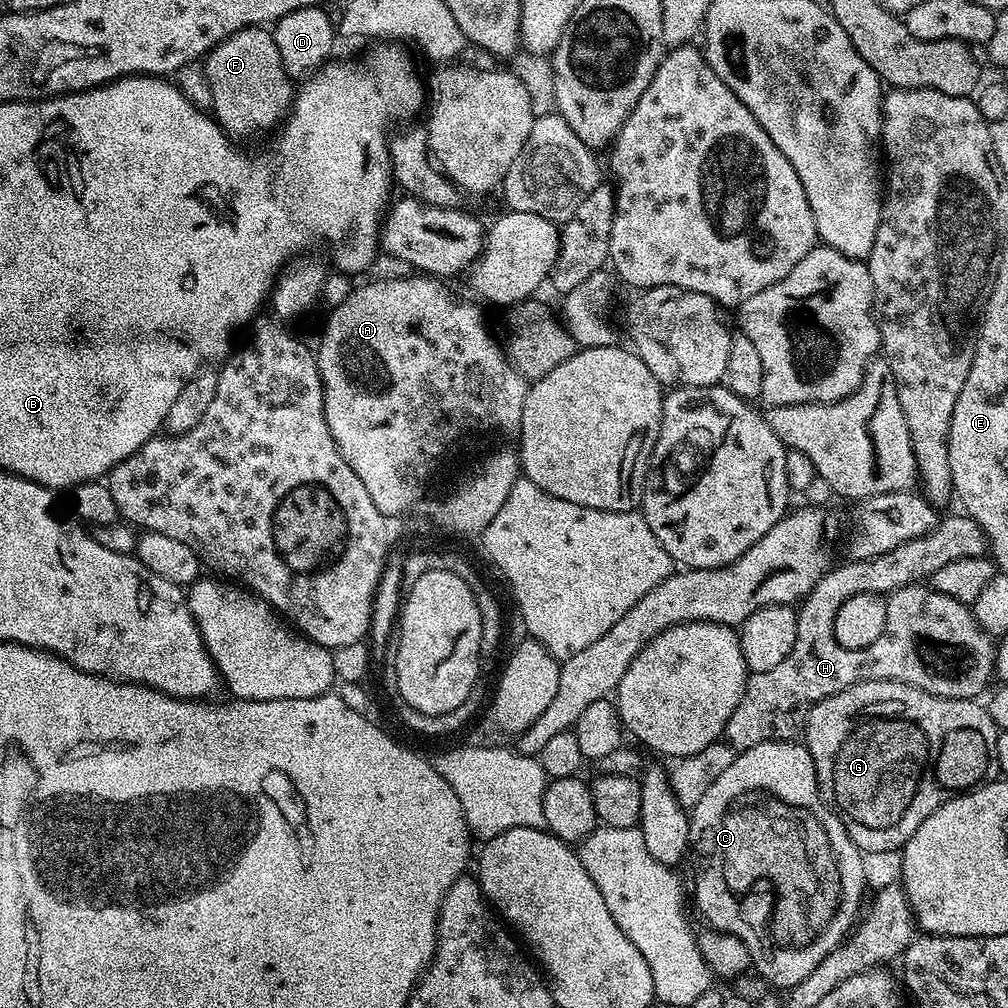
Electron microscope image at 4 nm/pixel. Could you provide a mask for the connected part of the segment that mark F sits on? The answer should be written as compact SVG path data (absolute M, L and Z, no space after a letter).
M267 27L243 28L230 34L209 50L202 63L206 82L210 82L211 115L229 136L271 133L289 115L294 80L282 66L278 46L274 46L274 38Z

